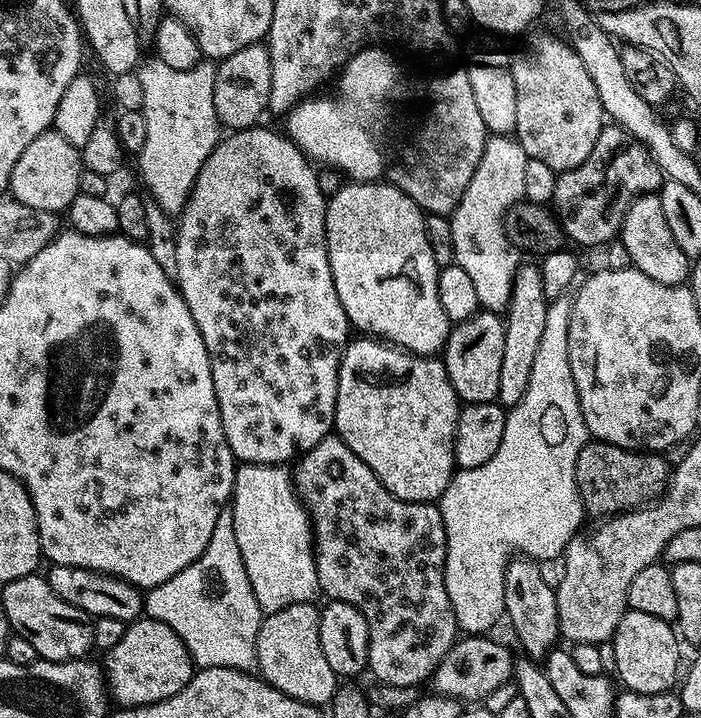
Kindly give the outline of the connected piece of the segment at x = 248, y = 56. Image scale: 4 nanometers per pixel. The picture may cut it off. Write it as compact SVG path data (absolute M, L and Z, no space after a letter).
M263 43L252 44L234 54L223 57L216 68L216 81L212 87L216 118L228 130L251 128L268 108L268 95L272 85L270 54Z

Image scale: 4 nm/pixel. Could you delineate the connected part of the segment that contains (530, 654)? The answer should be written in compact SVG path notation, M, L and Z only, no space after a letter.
M512 558L504 569L505 594L504 609L506 620L512 623L516 636L524 646L523 652L529 659L543 659L553 647L555 640L561 639L560 619L556 605L556 590L540 573L541 565L531 558Z

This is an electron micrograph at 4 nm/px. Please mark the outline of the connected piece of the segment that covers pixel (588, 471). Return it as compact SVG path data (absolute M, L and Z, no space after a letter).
M589 439L577 454L576 478L583 506L589 513L619 514L643 505L659 488L665 487L670 464L655 451L633 450L605 440Z

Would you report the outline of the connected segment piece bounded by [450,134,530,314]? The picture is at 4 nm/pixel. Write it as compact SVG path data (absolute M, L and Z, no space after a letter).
M489 135L484 141L482 158L470 178L470 186L466 186L456 209L450 213L456 263L470 274L481 305L497 314L508 307L518 267L517 253L504 233L504 214L524 200L522 178L526 175L529 158L519 140L511 135Z

